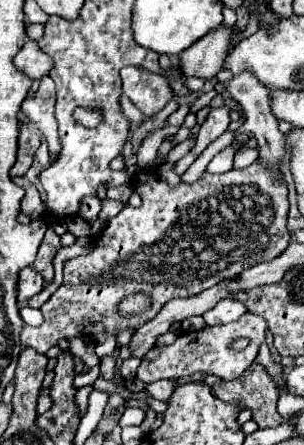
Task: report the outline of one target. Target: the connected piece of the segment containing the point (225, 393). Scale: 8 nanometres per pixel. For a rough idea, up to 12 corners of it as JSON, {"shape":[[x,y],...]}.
{"shape":[[261,363],[213,385],[225,403],[241,401],[259,429],[277,427],[279,391]]}

